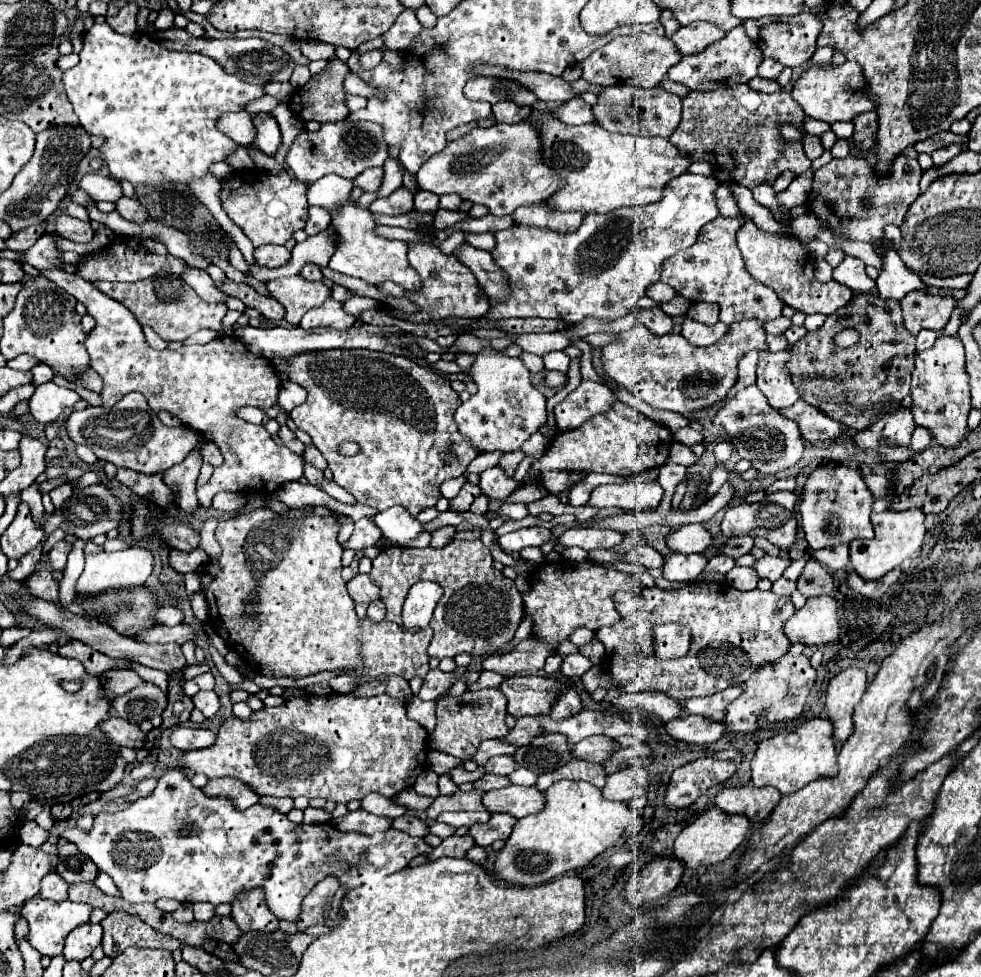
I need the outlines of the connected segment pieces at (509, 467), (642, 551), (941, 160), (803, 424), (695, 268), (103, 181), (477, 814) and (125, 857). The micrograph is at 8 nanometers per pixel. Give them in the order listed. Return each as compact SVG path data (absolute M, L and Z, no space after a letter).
M517 449L517 451L513 451L513 453L505 453L505 455L501 457L499 465L501 465L501 467L505 469L505 473L511 477L513 471L515 471L515 467L521 463L523 457L525 457L525 453L523 453L521 449Z
M635 545L633 549L623 553L623 561L625 563L641 563L645 567L653 567L659 569L663 565L663 555L657 553L653 547L647 545Z
M951 143L951 145L945 145L945 147L937 149L931 157L933 157L935 167L941 167L941 165L949 163L953 157L957 157L961 151L963 151L963 145L961 143Z
M799 399L789 409L781 411L781 415L789 417L791 421L797 421L803 439L807 439L811 443L837 439L837 437L841 437L845 433L843 425L839 421L833 421L829 415L821 413L817 407L811 407L803 399Z
M717 217L711 223L701 227L701 233L693 247L675 253L673 257L665 259L661 265L661 281L677 289L687 301L707 301L717 303L721 309L723 323L735 323L743 319L757 319L757 321L771 321L781 315L783 303L777 299L773 289L765 287L757 279L753 279L743 263L743 257L735 243L735 233L741 227L741 219L731 217Z
M85 173L79 181L79 189L83 189L93 201L113 201L115 203L123 195L119 181L99 175L99 173Z
M459 811L459 813L441 813L437 817L437 821L447 823L451 827L471 827L475 823L487 823L489 821L489 813L485 811Z
M169 769L149 797L131 801L119 811L97 813L91 831L83 831L75 823L69 823L69 827L61 833L61 839L75 843L99 871L107 873L119 887L121 897L129 903L155 903L165 897L181 903L207 901L219 905L231 903L239 891L263 887L269 909L277 919L287 921L295 921L299 917L303 897L327 875L335 875L341 885L355 889L369 879L401 871L413 857L431 851L423 839L411 837L399 829L387 829L375 835L343 833L331 823L293 825L283 813L259 803L239 811L223 797L205 797L203 791L193 787L179 769Z

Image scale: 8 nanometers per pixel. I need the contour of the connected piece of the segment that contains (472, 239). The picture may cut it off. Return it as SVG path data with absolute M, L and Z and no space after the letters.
M467 233L467 243L483 251L493 251L495 235L493 233Z

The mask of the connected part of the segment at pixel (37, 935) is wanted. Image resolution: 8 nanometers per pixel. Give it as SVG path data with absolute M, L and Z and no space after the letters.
M41 897L29 899L21 915L29 923L29 935L25 937L41 955L59 955L63 951L65 937L71 929L89 921L91 907L73 901L49 901Z

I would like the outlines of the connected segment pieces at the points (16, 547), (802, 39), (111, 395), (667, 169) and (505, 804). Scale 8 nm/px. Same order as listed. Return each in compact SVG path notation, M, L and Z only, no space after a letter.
M19 503L13 523L1 535L1 549L9 559L21 559L25 553L29 553L29 549L35 549L43 537L45 533L33 523L29 507Z
M801 13L793 17L761 17L761 19L749 19L743 21L743 27L747 35L757 43L757 47L763 51L763 57L771 57L779 61L785 67L797 67L811 59L813 51L817 49L815 41L821 31L821 21L811 13Z
M43 235L31 249L19 253L17 261L47 271L47 279L81 301L87 307L87 313L95 319L95 327L87 335L85 347L91 357L91 367L103 379L103 391L99 393L101 407L113 407L123 395L139 391L147 397L149 407L155 413L169 411L197 433L211 437L223 453L223 465L215 467L207 485L197 487L201 507L211 507L211 499L221 491L267 495L275 493L283 483L299 481L303 477L305 459L301 455L283 445L279 447L263 425L253 425L237 417L237 409L245 405L269 409L277 403L281 379L271 361L253 357L239 339L231 337L217 337L205 345L183 345L177 351L155 351L147 345L141 325L125 305L105 297L85 279L57 269L61 263L57 255L59 249L53 239Z
M533 109L527 121L539 133L541 157L545 165L561 175L561 189L545 205L553 211L609 213L619 207L649 205L661 199L665 183L687 171L691 161L677 155L667 139L639 137L605 131L599 125L565 125L547 111Z
M507 785L495 791L483 793L483 807L489 813L509 813L511 817L527 817L531 813L537 813L543 809L543 793L535 787L519 787L519 785Z

